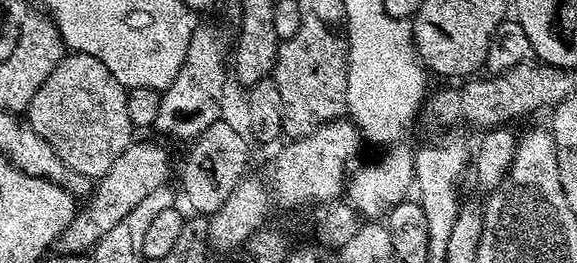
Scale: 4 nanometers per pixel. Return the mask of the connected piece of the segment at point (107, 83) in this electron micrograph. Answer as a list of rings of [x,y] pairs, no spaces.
[[[71,54],[59,64],[31,99],[26,112],[32,130],[46,140],[69,168],[98,181],[106,175],[110,163],[127,149],[134,139],[134,128],[126,116],[130,97],[106,65],[89,55]]]

